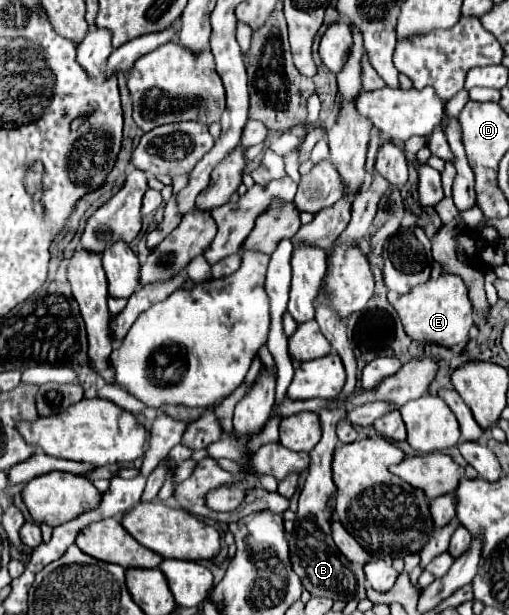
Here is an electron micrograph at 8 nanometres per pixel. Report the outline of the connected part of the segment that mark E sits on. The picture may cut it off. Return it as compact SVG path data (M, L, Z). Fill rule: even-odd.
M442 273L438 279L430 279L424 285L414 287L410 293L402 295L394 309L398 311L404 331L420 343L436 343L444 347L454 347L468 341L468 333L474 325L474 307L468 297L468 289L458 275Z

